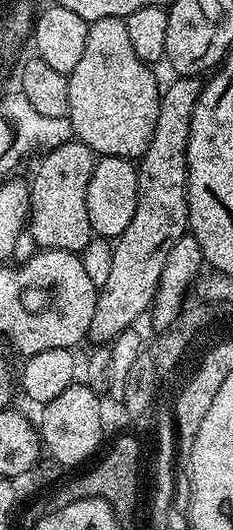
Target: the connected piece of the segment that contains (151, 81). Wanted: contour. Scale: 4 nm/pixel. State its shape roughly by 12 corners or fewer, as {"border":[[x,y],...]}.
{"border":[[125,18],[93,20],[68,76],[73,138],[134,161],[162,100]]}

